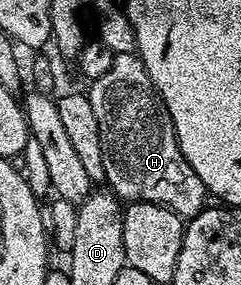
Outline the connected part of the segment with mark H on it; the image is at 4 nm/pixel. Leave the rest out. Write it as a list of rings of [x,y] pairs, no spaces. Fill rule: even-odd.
[[[136,52],[115,54],[112,65],[102,78],[91,81],[86,95],[94,114],[98,118],[98,134],[102,142],[102,175],[108,179],[107,187],[115,192],[124,202],[145,200],[158,206],[166,206],[174,214],[182,218],[191,218],[204,211],[206,207],[206,189],[202,178],[194,174],[190,162],[182,154],[178,146],[178,138],[174,130],[174,122],[158,94],[158,90],[150,82],[146,66]]]

